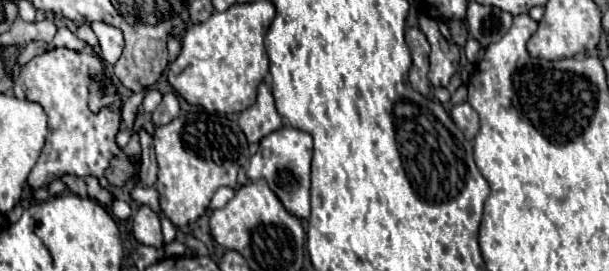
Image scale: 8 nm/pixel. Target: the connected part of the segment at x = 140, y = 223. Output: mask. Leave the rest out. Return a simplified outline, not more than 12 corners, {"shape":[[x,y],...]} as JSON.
{"shape":[[141,205],[133,219],[139,243],[161,249],[165,245],[159,217]]}

